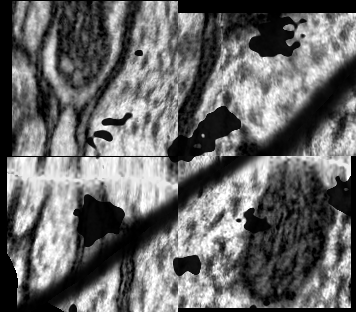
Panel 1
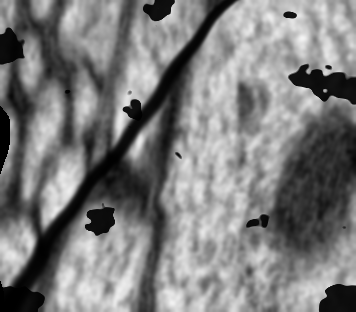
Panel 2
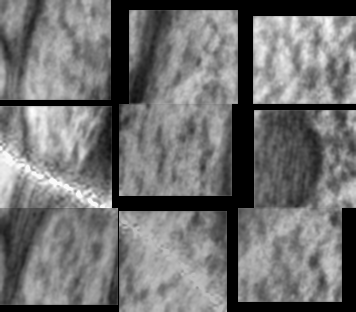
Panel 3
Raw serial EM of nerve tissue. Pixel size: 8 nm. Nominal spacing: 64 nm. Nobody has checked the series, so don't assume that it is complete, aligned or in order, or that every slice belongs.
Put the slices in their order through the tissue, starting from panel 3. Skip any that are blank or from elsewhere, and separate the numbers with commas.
3, 2, 1

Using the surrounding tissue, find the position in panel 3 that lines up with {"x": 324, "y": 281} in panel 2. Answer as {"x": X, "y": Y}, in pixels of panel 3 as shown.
{"x": 261, "y": 261}

